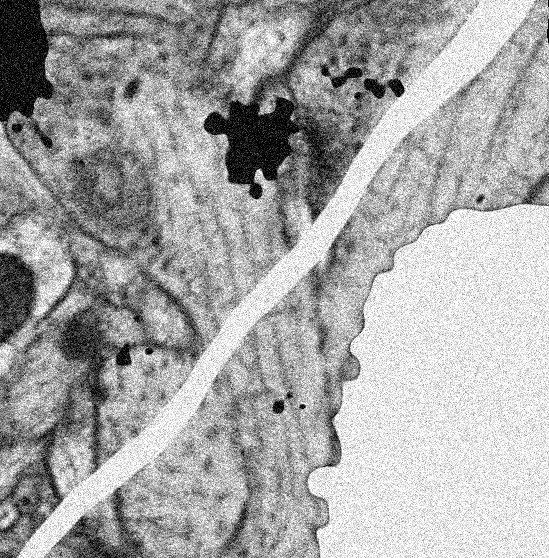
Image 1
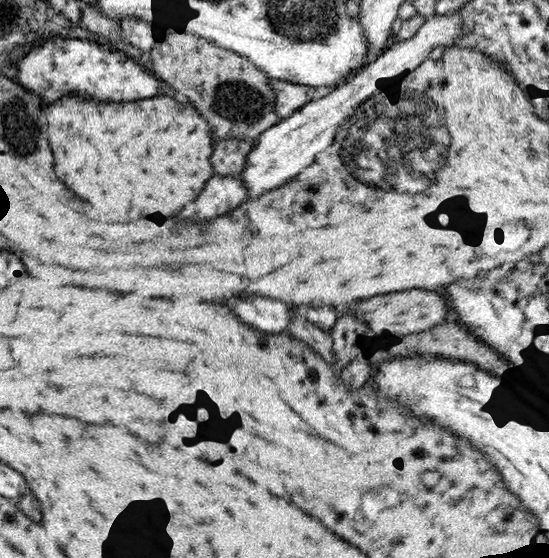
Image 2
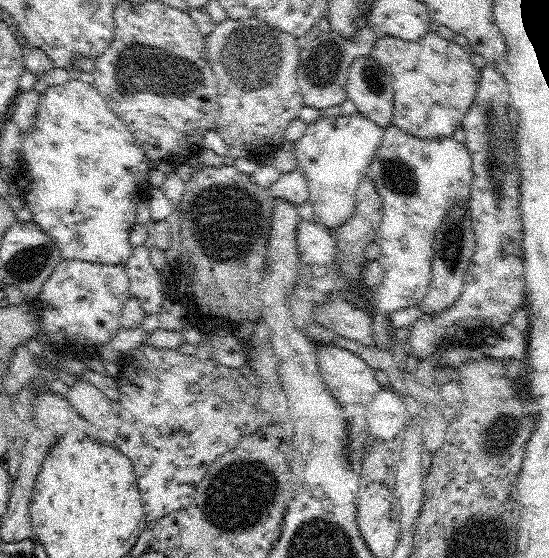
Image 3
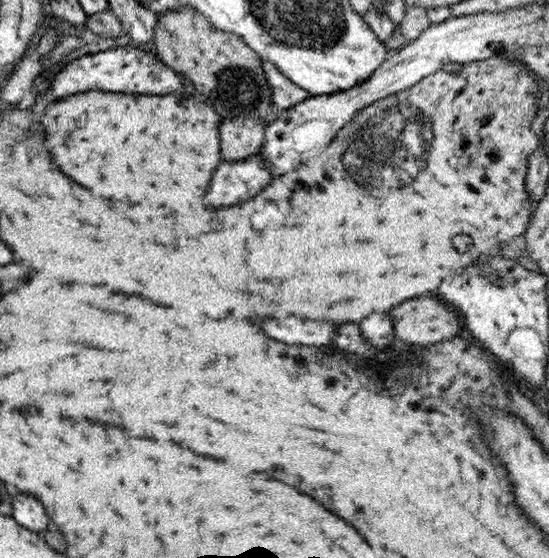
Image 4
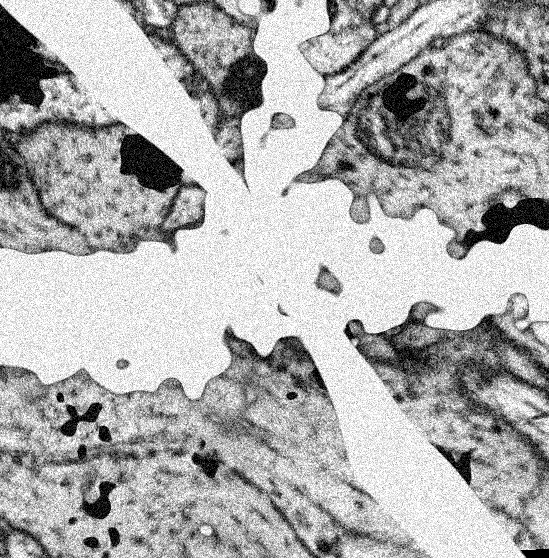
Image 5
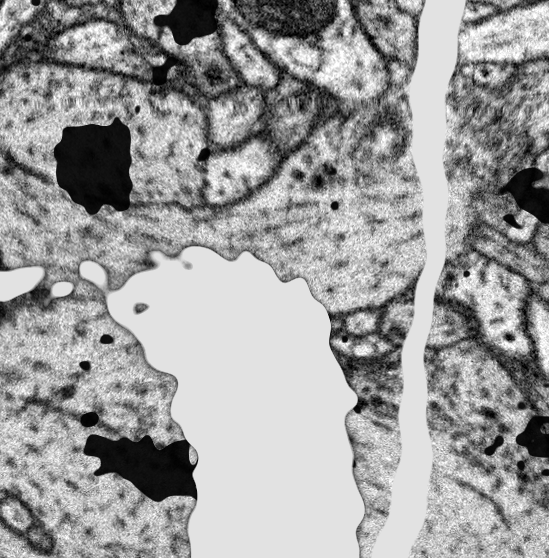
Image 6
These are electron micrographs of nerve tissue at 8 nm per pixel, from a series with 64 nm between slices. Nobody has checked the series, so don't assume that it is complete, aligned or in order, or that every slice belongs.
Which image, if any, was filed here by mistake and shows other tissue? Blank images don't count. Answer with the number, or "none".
3

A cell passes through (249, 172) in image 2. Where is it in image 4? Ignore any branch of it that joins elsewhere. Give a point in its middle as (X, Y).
(300, 133)

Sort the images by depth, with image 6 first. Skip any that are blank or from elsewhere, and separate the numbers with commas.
6, 1, 4, 5, 2

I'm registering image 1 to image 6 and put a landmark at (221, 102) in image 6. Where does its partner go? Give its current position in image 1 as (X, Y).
(100, 335)

